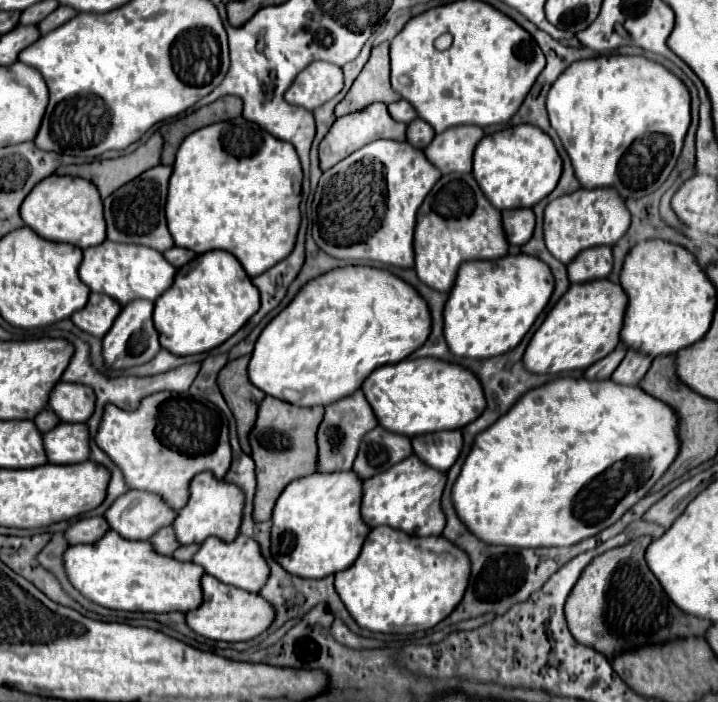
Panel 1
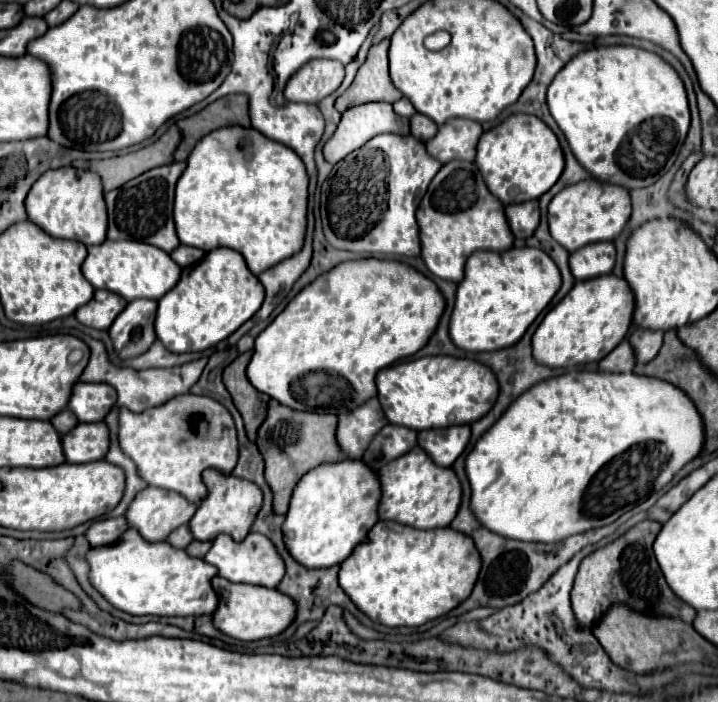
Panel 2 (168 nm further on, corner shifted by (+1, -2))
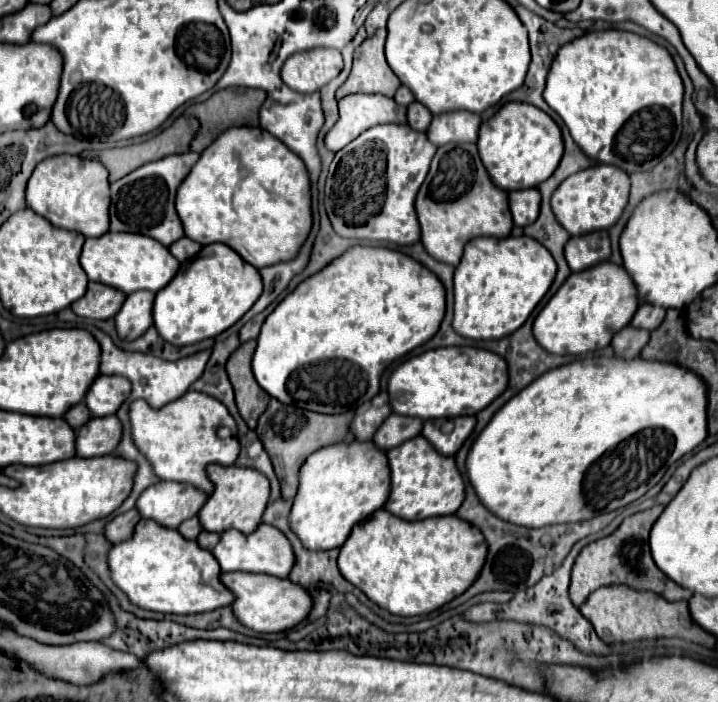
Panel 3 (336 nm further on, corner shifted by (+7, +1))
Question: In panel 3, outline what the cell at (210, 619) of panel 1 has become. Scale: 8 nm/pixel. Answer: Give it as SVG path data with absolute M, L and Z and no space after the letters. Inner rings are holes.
M235 571L235 573L223 573L221 581L235 593L235 603L233 603L235 617L253 631L259 633L287 631L297 623L301 623L311 613L313 599L309 591L289 579L279 579L265 573Z

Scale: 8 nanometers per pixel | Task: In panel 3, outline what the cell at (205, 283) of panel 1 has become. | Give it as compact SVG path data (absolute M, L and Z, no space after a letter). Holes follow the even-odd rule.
M223 243L205 245L199 255L181 265L179 273L155 297L153 321L159 335L173 345L191 345L217 337L235 325L263 291L259 271Z

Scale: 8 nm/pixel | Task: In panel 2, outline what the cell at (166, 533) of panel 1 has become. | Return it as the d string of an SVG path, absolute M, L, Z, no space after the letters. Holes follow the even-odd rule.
M179 526L179 528L173 530L173 532L169 534L169 538L167 538L167 542L169 542L173 548L185 548L191 540L193 540L193 538L191 538L187 526Z

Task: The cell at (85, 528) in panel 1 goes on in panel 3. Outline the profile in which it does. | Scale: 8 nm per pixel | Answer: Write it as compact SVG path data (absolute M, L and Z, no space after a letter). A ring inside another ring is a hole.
M131 509L131 511L123 513L123 515L117 515L117 517L115 517L113 521L109 521L107 527L105 527L107 539L109 539L111 543L121 543L121 541L131 539L133 529L135 529L135 525L139 523L139 519L141 519L141 515L139 515L137 509Z

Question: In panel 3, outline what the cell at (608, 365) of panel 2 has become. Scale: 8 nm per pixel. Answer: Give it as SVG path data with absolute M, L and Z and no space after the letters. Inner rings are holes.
M623 327L623 331L619 331L615 335L615 339L611 341L615 355L619 357L639 357L641 349L645 347L645 343L649 341L651 331L647 329L639 329L639 327Z

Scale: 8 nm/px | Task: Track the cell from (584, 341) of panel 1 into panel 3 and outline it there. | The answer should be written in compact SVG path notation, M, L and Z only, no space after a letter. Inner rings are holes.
M611 261L597 263L579 273L571 273L563 287L549 299L533 323L533 335L555 355L579 355L603 349L613 335L631 323L639 307L639 295L633 279L623 265Z

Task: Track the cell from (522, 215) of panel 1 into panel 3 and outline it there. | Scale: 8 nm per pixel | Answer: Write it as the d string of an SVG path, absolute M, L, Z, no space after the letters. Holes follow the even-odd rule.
M535 187L509 193L511 215L513 215L515 225L519 227L525 227L527 223L533 223L537 219L539 205L541 205L541 193Z

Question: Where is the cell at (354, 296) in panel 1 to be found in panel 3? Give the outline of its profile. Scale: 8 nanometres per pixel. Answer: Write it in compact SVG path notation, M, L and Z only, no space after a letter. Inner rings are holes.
M355 245L355 247L349 247L341 257L331 261L325 269L321 269L319 273L311 275L309 279L301 281L297 285L297 289L291 291L275 307L275 311L265 319L265 323L261 327L261 335L257 339L257 349L255 349L255 355L253 355L253 375L255 375L257 383L271 397L279 399L285 405L297 405L301 409L311 409L311 411L317 411L317 413L345 413L345 411L357 409L365 401L373 399L379 393L379 383L381 383L383 371L395 359L399 359L405 353L413 351L415 347L427 343L437 333L443 317L445 317L445 287L443 287L443 283L437 279L437 275L433 271L429 271L425 265L421 265L419 261L415 261L413 257L409 257L409 255L401 253L401 251L393 251L393 249L387 249L387 247Z

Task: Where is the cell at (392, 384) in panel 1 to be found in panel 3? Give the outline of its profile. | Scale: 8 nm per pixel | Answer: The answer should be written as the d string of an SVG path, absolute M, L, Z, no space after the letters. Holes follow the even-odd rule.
M439 347L407 359L391 373L391 407L419 419L477 415L505 391L507 381L507 361L501 355L477 347Z

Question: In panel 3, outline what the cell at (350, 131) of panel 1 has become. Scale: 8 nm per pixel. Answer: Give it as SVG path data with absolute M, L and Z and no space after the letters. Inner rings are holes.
M353 93L339 101L339 121L335 127L325 135L325 145L331 151L339 151L341 147L349 145L355 137L363 131L381 125L381 123L395 123L397 121L399 105L395 99L377 95L377 93Z

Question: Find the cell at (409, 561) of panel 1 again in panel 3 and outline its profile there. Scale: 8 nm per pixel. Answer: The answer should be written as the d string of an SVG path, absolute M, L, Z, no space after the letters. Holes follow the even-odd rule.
M387 509L357 523L339 553L341 575L389 613L425 615L465 593L479 577L487 541L479 527L457 515L403 521Z

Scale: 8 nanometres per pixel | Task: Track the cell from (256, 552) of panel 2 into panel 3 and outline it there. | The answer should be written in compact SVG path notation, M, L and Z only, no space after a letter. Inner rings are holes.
M261 523L259 529L249 535L237 531L237 529L227 529L225 533L221 533L221 541L213 549L213 555L219 561L223 571L269 573L275 577L287 577L295 563L295 555L293 555L293 547L291 547L289 539L277 527L271 527L267 523Z

